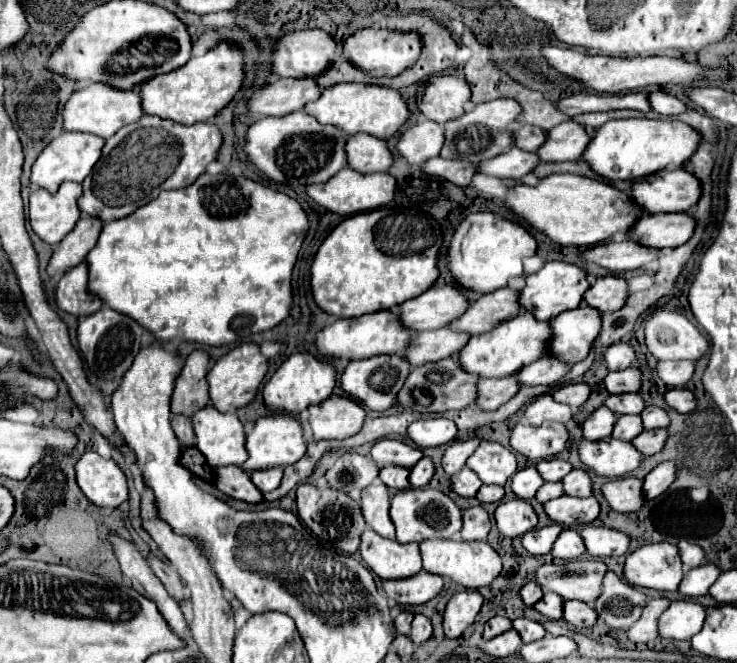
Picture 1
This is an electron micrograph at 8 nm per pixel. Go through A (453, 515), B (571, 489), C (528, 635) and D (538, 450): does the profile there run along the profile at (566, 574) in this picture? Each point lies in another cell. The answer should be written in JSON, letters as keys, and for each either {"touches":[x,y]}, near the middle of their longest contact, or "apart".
{"A":"apart","B":"apart","C":"apart","D":"apart"}

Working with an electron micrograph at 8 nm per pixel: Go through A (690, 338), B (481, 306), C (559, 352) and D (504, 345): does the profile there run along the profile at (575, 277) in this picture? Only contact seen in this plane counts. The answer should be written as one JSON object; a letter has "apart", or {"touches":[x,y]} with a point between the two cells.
{"A":"apart","B":{"touches":[518,301]},"C":{"touches":[564,311]},"D":{"touches":[533,316]}}

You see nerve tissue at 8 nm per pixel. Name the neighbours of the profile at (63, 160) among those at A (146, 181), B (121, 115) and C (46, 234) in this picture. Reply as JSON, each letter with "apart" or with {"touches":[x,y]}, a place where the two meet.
{"A":{"touches":[96,163]},"B":{"touches":[87,133]},"C":{"touches":[58,189]}}

